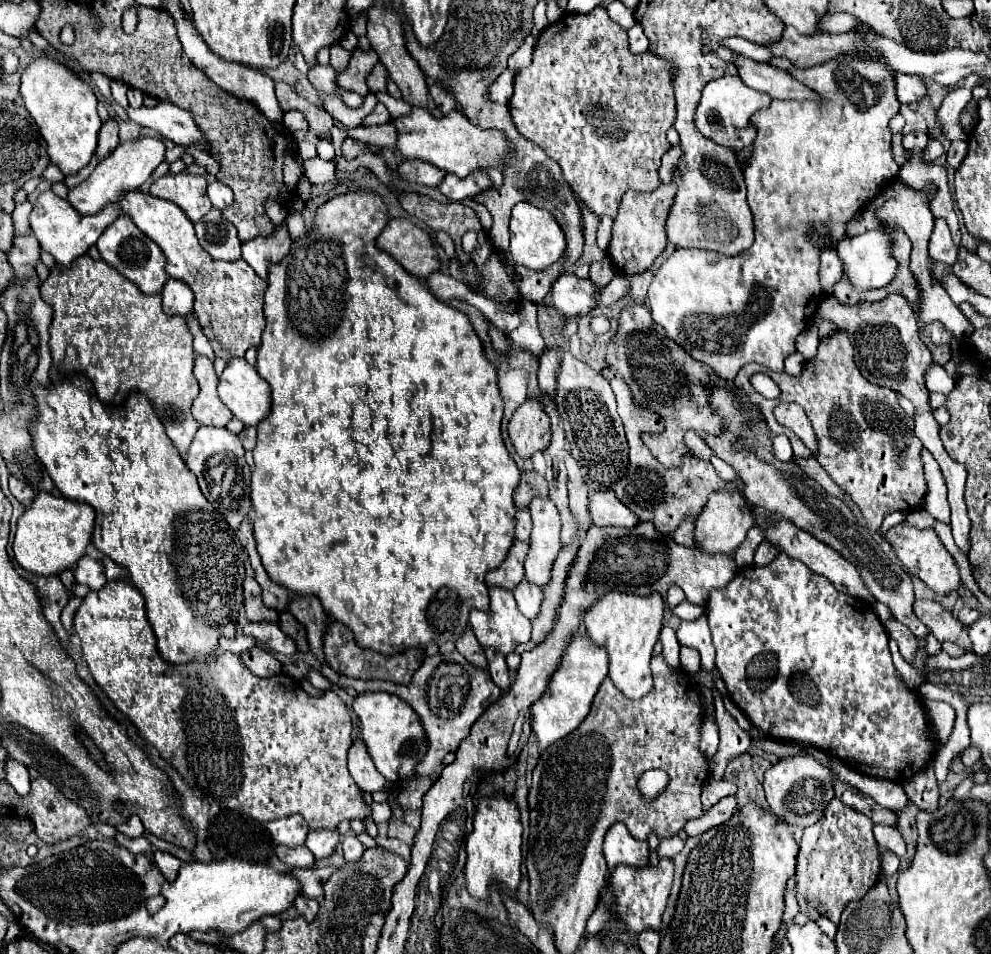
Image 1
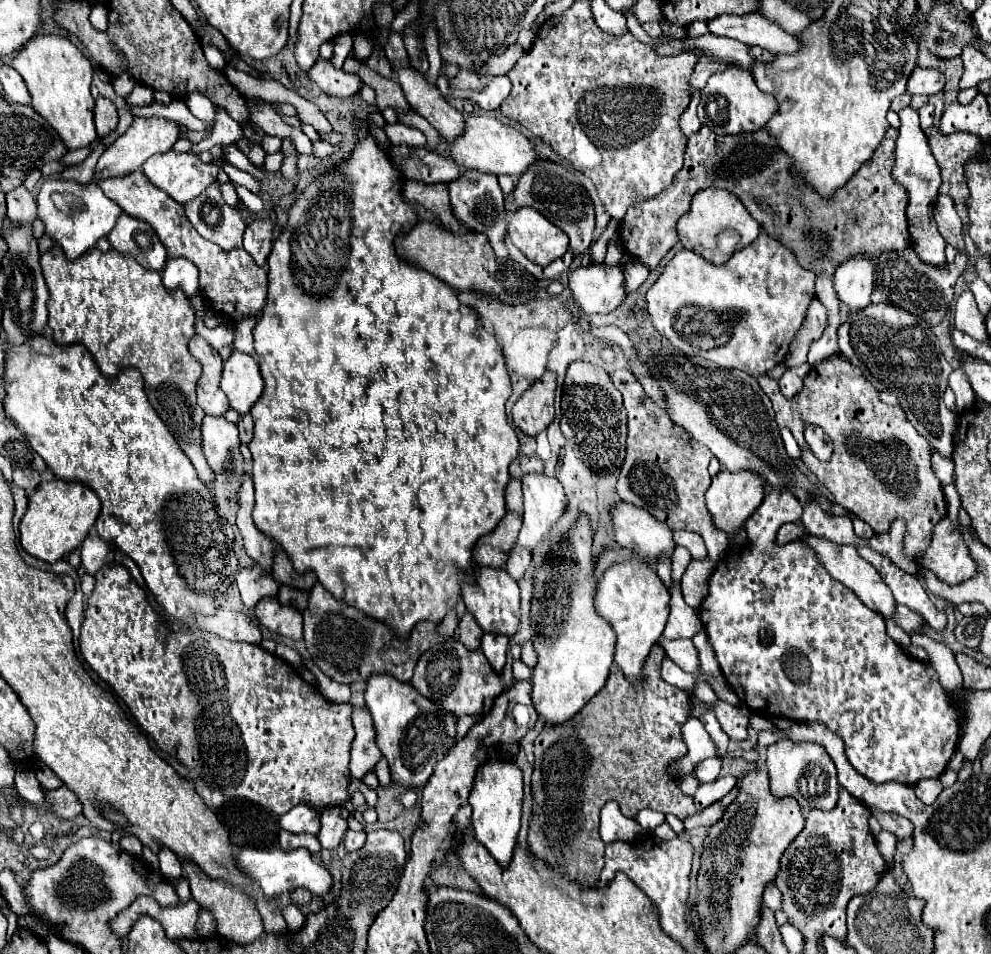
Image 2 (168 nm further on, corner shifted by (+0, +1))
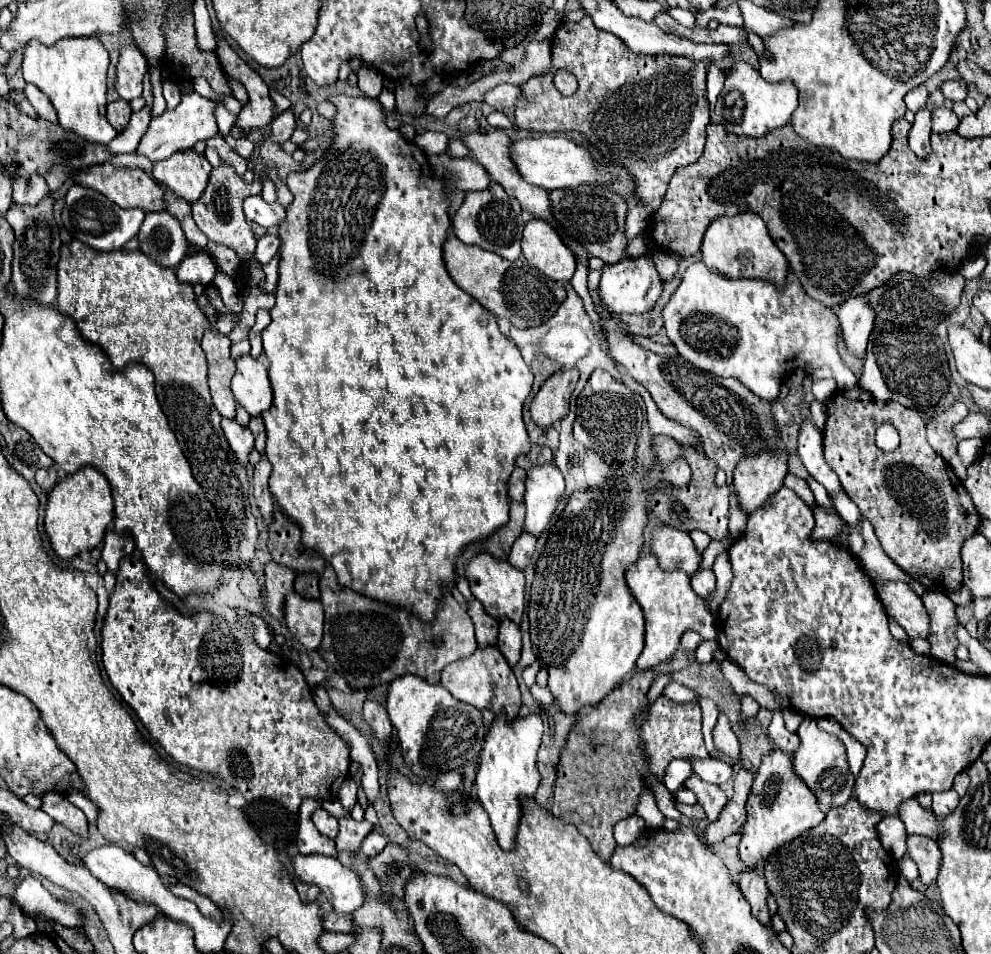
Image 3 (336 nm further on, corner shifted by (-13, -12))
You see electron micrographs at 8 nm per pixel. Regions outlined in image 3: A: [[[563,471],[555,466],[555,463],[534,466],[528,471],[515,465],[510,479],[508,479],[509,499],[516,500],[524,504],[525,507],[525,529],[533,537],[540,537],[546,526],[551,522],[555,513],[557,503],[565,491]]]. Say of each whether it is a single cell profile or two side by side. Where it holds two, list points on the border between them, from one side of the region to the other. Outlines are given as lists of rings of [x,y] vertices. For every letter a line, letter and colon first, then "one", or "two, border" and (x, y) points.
A: two, border (527, 471), (524, 479), (523, 502)

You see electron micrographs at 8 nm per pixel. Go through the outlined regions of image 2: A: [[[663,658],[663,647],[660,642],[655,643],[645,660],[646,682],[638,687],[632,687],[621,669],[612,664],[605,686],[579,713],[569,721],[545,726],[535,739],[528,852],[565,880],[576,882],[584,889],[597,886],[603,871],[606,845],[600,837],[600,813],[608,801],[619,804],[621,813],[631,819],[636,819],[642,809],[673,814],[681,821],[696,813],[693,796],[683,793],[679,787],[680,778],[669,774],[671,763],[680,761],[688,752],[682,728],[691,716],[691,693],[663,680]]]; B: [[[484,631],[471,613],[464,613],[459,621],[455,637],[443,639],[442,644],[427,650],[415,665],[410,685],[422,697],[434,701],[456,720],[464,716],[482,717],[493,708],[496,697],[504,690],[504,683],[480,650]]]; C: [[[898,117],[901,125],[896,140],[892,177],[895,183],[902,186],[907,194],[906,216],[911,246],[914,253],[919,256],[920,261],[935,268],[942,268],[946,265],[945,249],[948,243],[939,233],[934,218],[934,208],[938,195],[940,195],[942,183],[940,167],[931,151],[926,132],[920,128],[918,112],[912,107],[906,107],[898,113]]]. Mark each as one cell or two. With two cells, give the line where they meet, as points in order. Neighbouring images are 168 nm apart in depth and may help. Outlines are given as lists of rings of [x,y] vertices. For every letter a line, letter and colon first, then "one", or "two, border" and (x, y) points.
A: one
B: two, border (455, 636), (466, 648), (479, 650)
C: one

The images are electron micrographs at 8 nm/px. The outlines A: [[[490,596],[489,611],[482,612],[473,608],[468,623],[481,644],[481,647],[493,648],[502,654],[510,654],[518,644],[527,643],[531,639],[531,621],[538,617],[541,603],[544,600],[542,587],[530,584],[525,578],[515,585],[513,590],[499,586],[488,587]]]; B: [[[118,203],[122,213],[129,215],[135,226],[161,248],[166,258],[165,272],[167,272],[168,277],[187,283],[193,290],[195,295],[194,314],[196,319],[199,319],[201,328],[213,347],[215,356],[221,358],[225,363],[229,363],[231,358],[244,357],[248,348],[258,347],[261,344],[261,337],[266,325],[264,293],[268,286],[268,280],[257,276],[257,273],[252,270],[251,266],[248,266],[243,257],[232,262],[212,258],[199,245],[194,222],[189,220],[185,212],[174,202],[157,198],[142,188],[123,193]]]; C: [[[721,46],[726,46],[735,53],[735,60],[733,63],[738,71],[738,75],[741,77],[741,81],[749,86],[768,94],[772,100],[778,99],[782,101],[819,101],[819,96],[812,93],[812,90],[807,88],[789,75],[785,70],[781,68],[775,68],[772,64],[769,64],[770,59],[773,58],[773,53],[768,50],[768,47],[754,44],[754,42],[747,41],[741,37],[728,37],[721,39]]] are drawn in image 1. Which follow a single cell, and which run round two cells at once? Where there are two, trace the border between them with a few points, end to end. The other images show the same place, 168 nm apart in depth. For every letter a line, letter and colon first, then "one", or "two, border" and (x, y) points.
A: two, border (512, 590), (518, 609), (530, 621)
B: one
C: two, border (735, 53), (741, 53), (757, 61), (766, 61), (768, 63)

